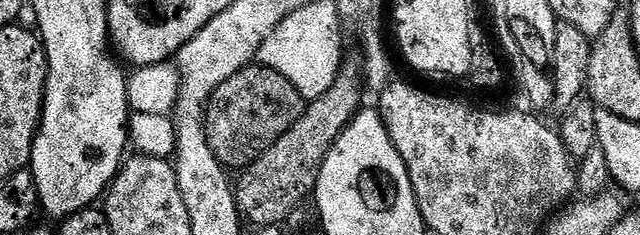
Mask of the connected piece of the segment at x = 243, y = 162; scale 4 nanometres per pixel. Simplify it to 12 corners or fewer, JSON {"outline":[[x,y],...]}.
{"outline":[[268,65],[236,78],[243,171],[304,115],[304,96]]}

